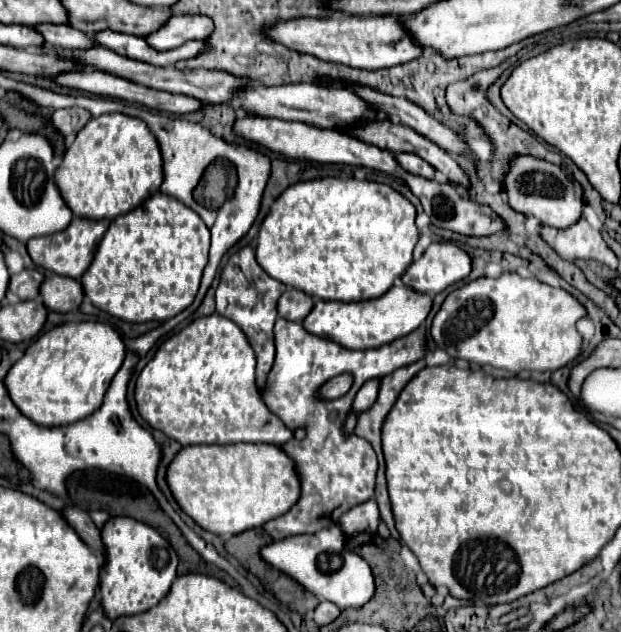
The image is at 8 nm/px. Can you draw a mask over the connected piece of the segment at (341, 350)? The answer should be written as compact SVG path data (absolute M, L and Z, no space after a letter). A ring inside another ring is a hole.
M277 319L275 321L275 363L267 375L267 385L261 391L263 403L289 427L297 429L305 425L307 435L303 441L291 439L283 445L285 453L293 457L295 471L301 483L299 501L281 517L267 521L263 529L277 541L289 535L315 533L339 521L343 511L359 503L373 499L373 489L377 473L377 455L371 444L360 437L345 437L343 425L345 417L351 411L353 397L359 387L375 377L385 377L399 369L401 365L411 365L413 361L425 355L425 327L381 345L377 349L351 351L329 339L311 335L303 329L301 323ZM349 373L353 375L351 391L345 397L335 401L321 401L315 397L315 391L331 377Z

